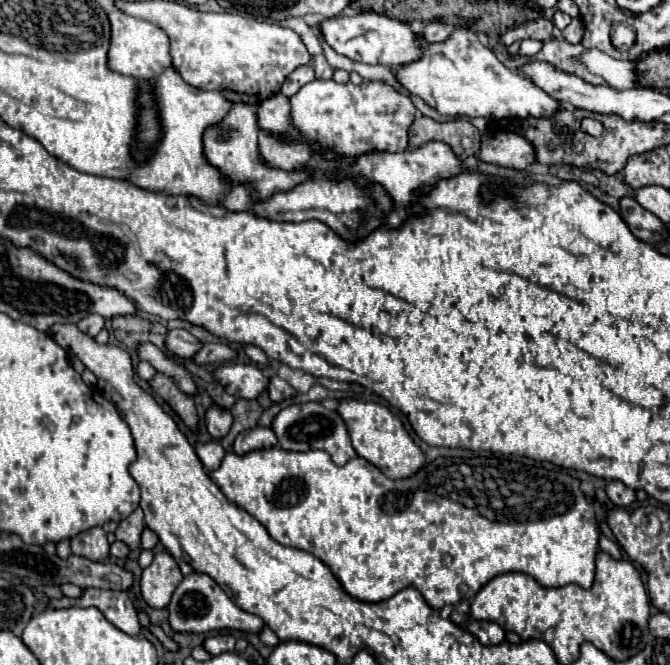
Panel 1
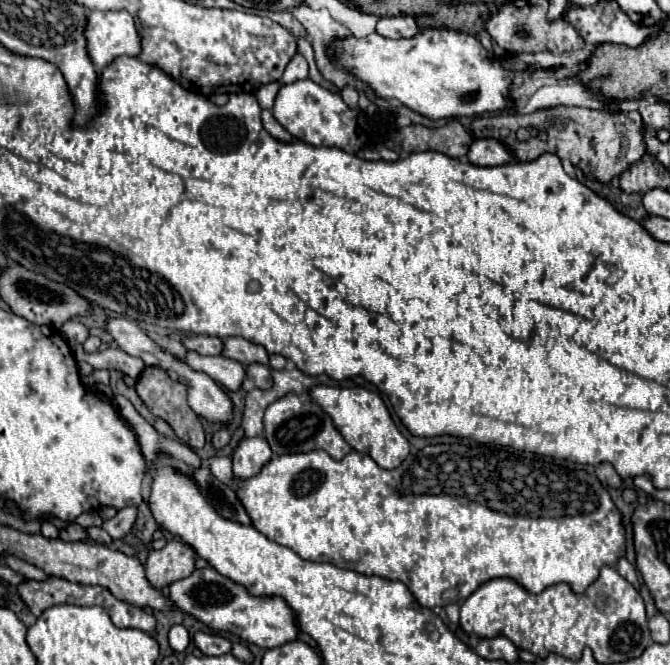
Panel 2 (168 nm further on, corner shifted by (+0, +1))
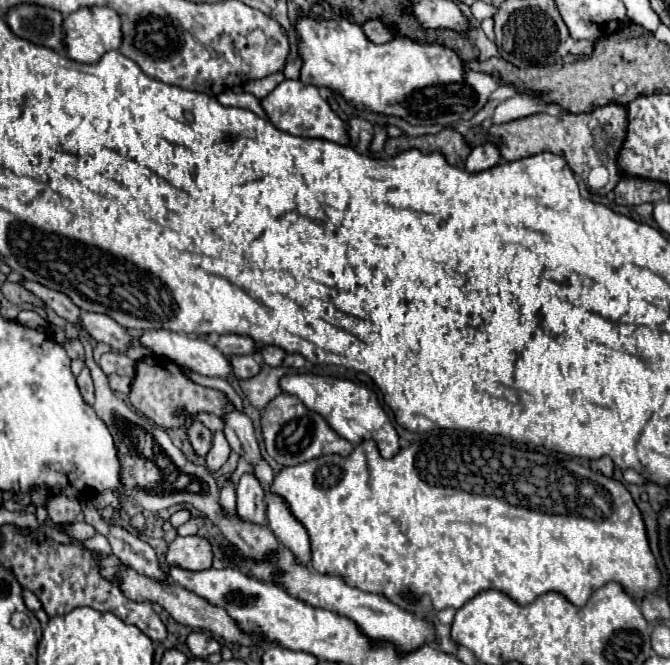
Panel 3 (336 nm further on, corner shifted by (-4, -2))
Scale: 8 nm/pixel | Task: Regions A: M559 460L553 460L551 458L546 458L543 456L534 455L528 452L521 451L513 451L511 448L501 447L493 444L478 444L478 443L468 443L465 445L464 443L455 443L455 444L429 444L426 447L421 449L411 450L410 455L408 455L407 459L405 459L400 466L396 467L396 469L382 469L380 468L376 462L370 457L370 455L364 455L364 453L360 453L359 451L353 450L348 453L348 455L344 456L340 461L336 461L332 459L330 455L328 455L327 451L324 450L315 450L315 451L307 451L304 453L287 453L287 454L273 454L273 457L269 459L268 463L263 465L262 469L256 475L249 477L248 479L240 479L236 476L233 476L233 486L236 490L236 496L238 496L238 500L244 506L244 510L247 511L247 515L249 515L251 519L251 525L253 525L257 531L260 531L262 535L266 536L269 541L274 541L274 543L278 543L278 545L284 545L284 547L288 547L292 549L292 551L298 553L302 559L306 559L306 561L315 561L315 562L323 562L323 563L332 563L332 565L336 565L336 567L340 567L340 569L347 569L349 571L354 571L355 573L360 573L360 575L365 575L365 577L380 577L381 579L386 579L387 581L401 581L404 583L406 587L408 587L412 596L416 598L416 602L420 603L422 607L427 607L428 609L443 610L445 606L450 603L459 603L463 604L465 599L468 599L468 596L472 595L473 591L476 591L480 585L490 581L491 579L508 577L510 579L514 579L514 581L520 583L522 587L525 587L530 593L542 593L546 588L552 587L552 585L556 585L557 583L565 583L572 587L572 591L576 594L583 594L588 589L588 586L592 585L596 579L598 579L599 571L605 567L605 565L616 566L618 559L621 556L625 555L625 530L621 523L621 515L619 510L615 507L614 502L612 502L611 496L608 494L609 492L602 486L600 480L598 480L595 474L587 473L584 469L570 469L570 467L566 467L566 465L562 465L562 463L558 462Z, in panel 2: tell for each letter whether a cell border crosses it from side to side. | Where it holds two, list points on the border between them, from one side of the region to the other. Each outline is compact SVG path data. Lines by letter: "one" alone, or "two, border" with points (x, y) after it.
A: one

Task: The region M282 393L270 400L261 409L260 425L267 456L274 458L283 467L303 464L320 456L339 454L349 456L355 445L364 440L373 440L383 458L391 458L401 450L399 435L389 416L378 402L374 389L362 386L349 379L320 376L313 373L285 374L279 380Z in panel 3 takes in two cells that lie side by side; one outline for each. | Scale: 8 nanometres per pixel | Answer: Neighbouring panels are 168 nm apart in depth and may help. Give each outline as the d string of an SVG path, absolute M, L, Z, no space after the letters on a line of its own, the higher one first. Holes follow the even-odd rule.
M313 373L285 374L279 380L282 393L295 396L308 410L320 414L339 436L357 445L364 440L373 440L383 458L391 458L401 450L399 435L389 416L378 402L374 389L362 386L349 379L320 376Z
M280 393L261 409L260 425L267 456L283 467L303 464L320 456L349 456L355 445L339 436L315 411L308 410L300 399Z

